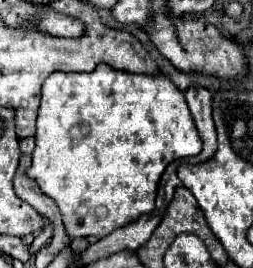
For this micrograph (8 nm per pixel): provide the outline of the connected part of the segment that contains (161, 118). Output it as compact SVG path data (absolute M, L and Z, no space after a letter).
M105 63L91 73L55 71L43 83L35 143L27 177L57 203L63 225L73 239L89 235L101 239L113 229L137 221L139 215L151 213L155 209L157 183L165 167L201 151L201 137L193 125L185 97L163 71L137 75Z

